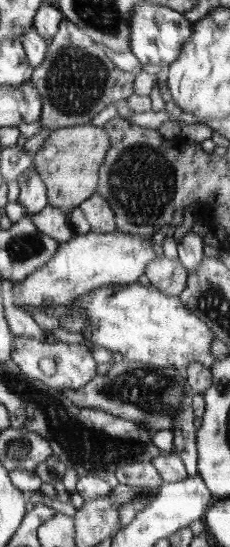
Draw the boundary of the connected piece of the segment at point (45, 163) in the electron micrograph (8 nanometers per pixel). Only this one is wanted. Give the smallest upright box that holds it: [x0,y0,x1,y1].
[33,123,111,213]

